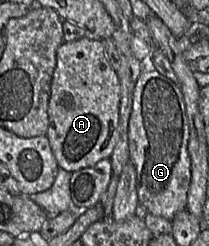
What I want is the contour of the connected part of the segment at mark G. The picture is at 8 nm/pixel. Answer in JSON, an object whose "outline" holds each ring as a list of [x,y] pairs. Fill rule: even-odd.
{"outline":[[[151,56],[145,57],[142,63],[145,71],[140,74],[133,91],[128,123],[129,161],[136,171],[142,212],[172,221],[178,212],[186,209],[191,183],[188,117],[179,84],[154,70]]]}

